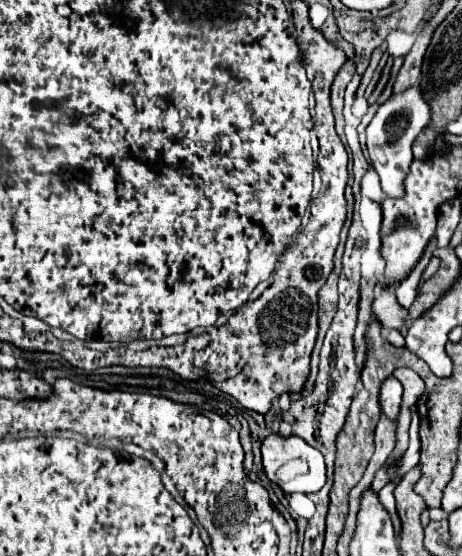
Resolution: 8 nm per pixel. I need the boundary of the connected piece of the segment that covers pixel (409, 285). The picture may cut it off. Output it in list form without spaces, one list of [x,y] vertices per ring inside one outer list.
[[[432,239],[432,245],[428,245],[428,253],[424,253],[424,261],[420,261],[420,265],[416,265],[416,269],[412,269],[412,277],[408,277],[408,281],[402,281],[396,287],[396,299],[398,299],[400,307],[404,307],[404,309],[408,309],[416,299],[416,293],[418,293],[416,287],[418,287],[418,281],[420,281],[420,275],[422,275],[424,267],[428,265],[428,261],[432,257],[430,247],[434,247],[434,243],[436,243],[436,239]]]

